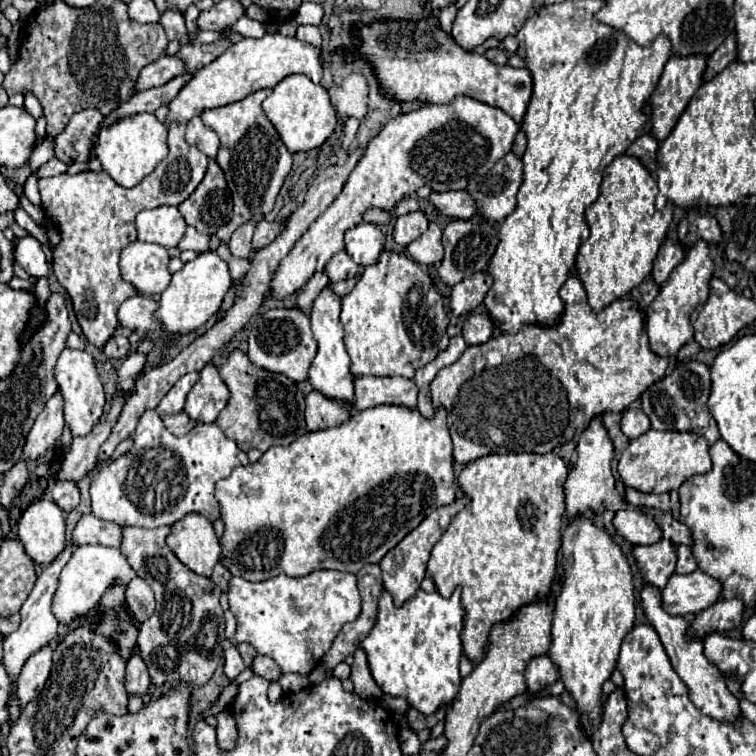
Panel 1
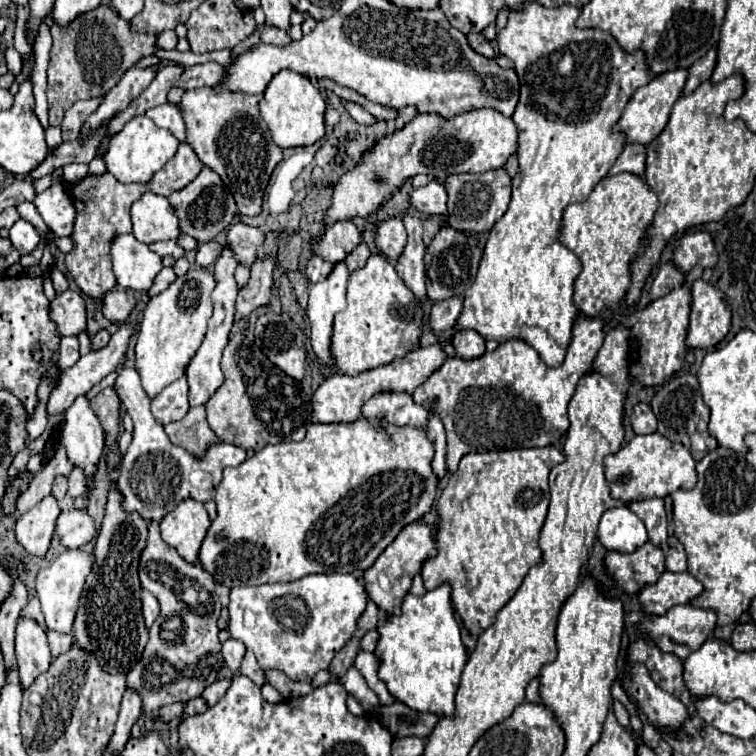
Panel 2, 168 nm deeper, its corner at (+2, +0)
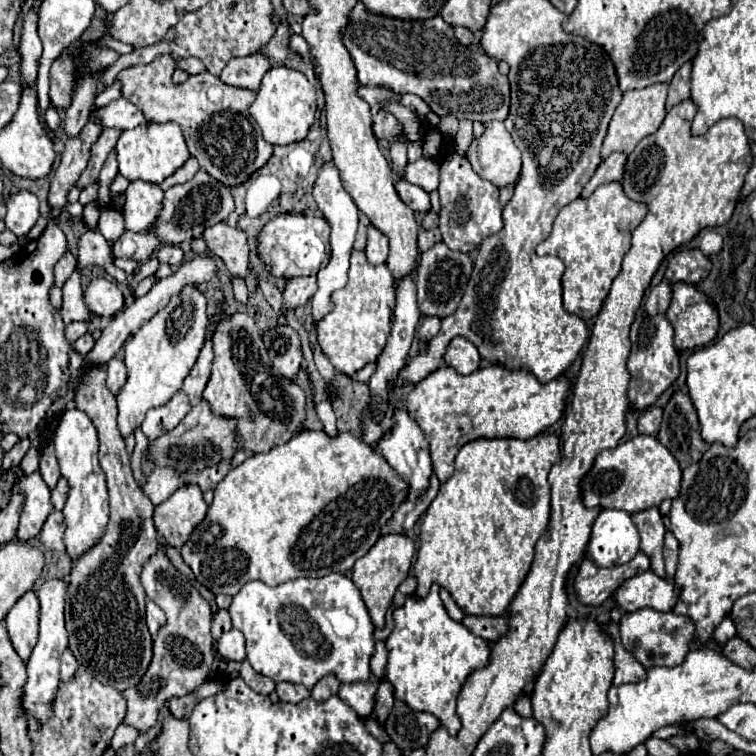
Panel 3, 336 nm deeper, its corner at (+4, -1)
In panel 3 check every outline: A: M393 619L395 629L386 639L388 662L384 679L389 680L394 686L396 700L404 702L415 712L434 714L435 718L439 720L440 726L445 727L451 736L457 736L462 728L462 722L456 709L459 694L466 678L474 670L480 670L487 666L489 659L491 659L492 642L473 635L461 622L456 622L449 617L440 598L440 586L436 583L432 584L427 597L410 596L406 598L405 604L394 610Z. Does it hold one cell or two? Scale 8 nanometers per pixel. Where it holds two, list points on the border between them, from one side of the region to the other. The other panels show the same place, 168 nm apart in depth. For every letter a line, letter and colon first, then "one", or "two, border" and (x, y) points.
A: one

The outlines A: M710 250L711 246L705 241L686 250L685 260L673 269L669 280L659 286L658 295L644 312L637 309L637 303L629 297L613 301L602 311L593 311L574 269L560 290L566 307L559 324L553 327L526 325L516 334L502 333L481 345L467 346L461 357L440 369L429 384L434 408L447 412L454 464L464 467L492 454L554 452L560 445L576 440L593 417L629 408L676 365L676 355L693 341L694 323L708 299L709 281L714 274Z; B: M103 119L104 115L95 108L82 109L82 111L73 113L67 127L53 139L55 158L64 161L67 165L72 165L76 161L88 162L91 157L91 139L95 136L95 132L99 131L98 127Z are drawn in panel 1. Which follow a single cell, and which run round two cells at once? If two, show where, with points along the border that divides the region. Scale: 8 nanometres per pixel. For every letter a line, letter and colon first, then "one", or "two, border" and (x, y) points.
A: two, border (643, 312), (643, 329), (649, 347), (659, 356), (674, 358)
B: one

